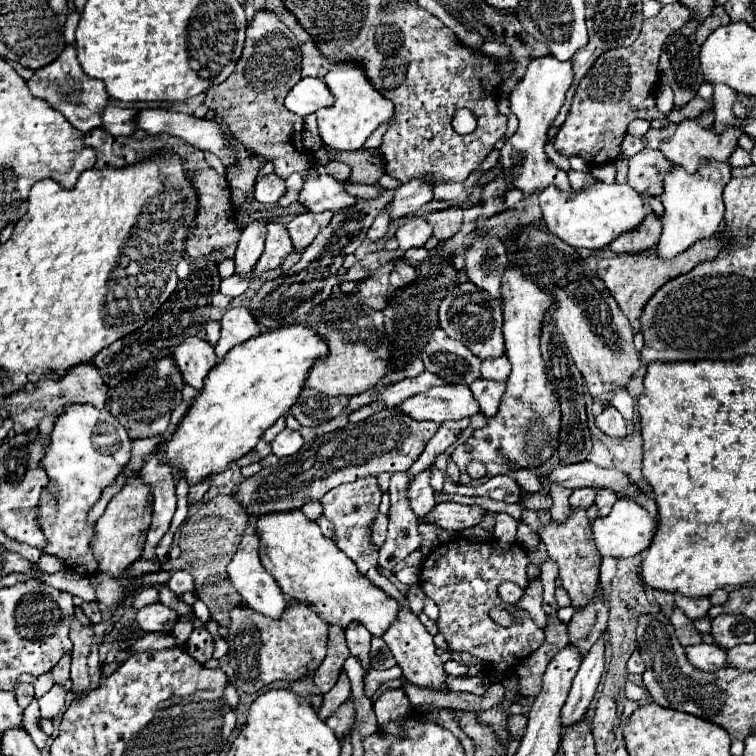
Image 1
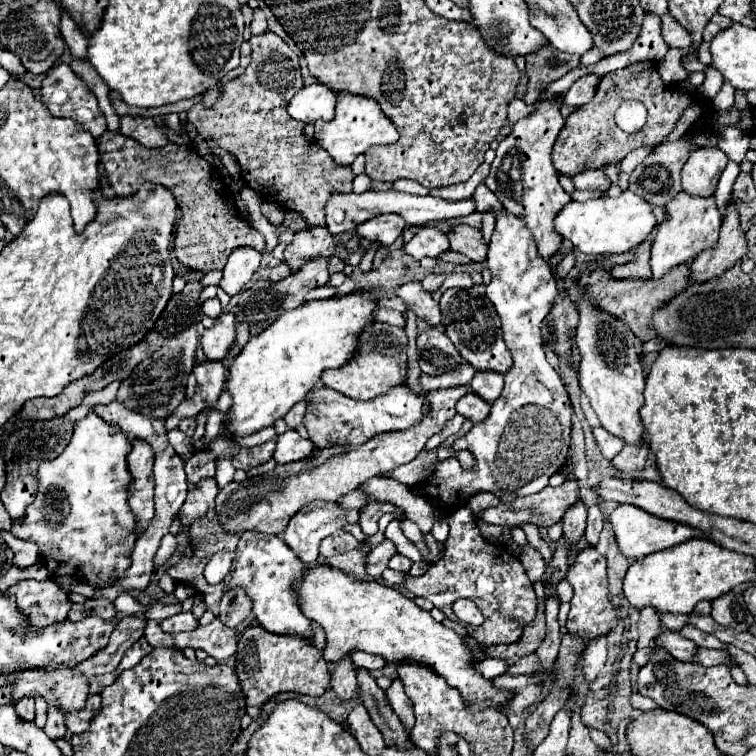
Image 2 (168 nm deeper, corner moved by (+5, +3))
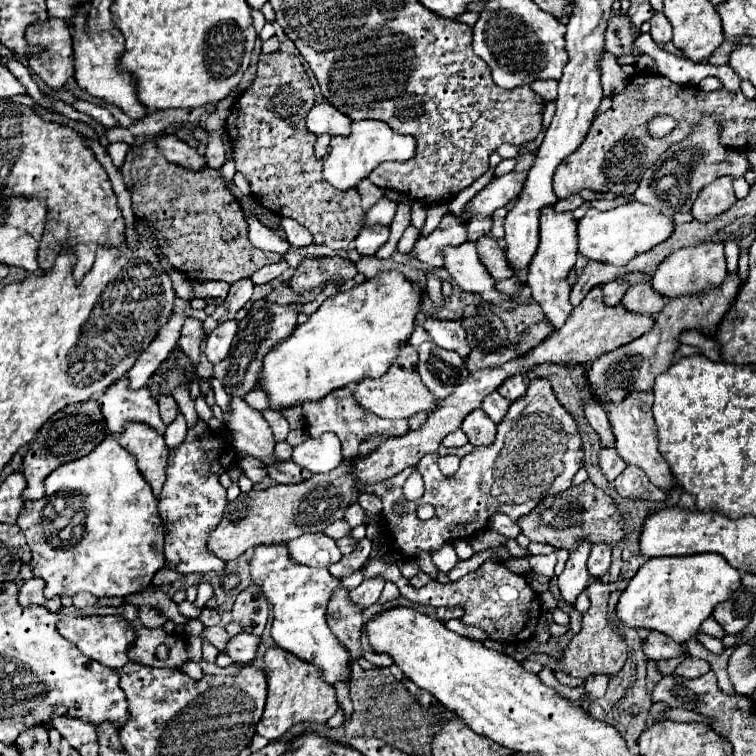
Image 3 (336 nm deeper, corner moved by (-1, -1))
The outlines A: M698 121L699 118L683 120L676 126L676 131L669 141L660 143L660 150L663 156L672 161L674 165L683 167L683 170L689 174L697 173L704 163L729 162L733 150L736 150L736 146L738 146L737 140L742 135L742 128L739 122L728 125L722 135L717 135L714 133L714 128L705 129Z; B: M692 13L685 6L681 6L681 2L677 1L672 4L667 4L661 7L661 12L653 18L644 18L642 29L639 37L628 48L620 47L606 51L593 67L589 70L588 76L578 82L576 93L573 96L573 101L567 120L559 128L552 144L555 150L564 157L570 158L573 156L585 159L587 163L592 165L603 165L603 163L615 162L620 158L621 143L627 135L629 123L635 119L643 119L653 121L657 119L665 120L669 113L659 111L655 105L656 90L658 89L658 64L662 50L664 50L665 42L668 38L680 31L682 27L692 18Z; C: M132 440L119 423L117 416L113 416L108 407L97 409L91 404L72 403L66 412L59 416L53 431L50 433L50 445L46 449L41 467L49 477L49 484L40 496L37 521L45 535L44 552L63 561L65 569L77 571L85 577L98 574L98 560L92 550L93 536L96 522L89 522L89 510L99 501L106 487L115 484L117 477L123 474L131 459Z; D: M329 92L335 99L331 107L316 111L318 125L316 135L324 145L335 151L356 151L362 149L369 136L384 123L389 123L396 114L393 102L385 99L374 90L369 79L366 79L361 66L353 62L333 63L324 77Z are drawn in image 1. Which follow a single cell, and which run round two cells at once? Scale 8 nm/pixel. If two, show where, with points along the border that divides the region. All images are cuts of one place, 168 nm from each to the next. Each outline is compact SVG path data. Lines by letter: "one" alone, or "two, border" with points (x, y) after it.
A: one
B: one
C: one
D: one

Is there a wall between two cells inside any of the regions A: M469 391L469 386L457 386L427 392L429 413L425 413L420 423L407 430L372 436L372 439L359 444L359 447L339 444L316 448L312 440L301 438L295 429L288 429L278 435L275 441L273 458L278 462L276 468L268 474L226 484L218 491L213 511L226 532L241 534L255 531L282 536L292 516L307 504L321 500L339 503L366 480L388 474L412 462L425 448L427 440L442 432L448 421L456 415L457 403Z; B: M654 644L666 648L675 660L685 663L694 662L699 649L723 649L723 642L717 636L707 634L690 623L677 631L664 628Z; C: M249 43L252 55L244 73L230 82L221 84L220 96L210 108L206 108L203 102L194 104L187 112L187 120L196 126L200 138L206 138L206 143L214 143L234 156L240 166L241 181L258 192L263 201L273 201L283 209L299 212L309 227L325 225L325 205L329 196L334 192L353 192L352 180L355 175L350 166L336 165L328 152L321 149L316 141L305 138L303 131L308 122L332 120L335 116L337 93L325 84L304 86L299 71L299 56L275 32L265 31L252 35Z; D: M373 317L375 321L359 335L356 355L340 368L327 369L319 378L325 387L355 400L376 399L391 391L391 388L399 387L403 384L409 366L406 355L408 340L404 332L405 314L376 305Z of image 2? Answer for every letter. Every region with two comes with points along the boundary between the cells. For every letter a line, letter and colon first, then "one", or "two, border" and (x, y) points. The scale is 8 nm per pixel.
A: two, border (316, 448), (305, 458), (277, 464)
B: two, border (676, 631), (682, 636), (690, 638), (699, 648)
C: two, border (303, 85), (287, 102), (286, 111), (293, 119), (299, 119), (305, 123)
D: two, border (375, 321), (386, 321), (403, 327)

